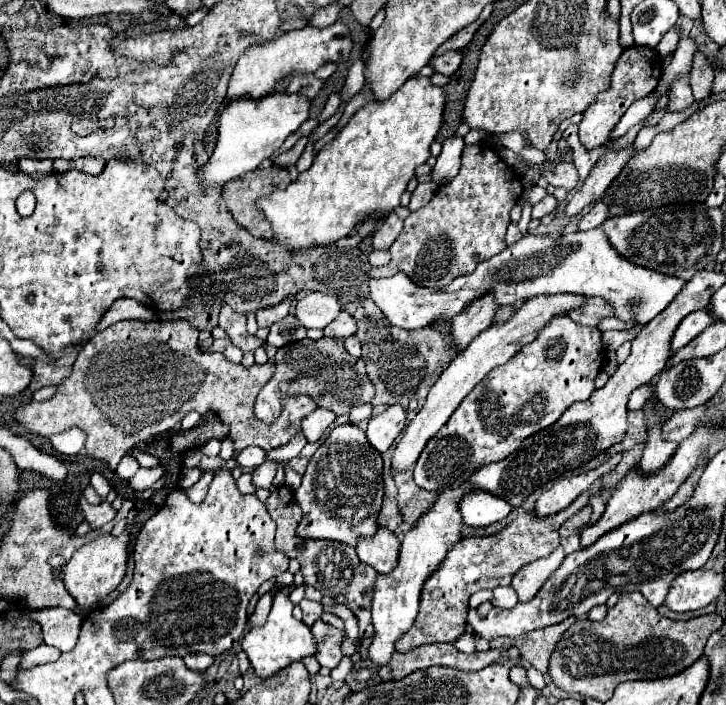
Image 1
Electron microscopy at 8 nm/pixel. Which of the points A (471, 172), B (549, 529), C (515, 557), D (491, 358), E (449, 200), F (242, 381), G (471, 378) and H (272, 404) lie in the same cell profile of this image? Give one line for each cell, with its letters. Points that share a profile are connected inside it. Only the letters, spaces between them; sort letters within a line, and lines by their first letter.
A E
B C
D G
F
H

